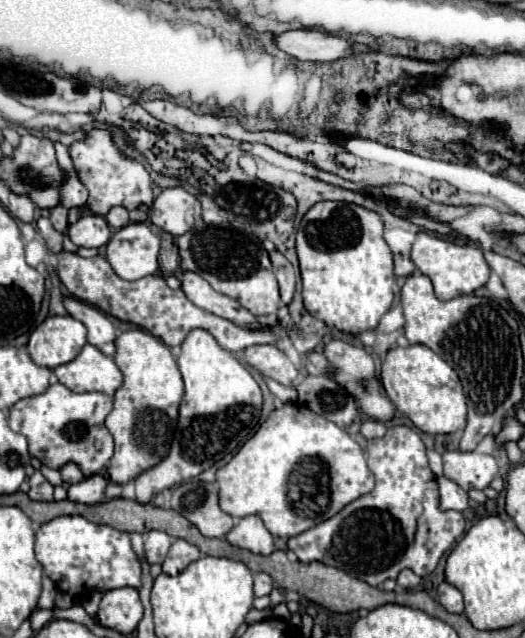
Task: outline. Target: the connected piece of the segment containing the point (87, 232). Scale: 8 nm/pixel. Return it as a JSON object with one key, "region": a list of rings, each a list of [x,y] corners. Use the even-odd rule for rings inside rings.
{"region":[[[85,213],[77,223],[69,225],[67,235],[77,247],[103,247],[111,237],[111,229],[103,217]]]}

